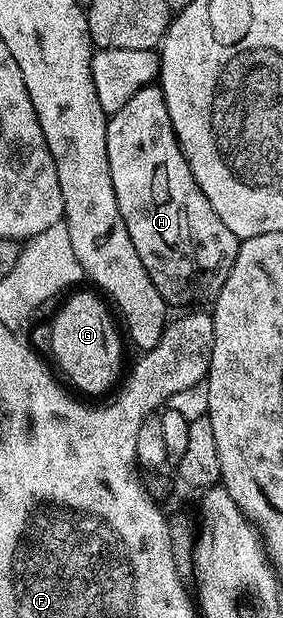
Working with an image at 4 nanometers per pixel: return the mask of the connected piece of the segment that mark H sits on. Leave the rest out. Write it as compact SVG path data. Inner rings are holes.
M150 85L136 91L114 115L108 116L105 132L115 201L131 237L131 245L135 245L135 253L139 253L139 261L143 261L143 269L147 269L155 289L159 289L170 308L185 307L188 303L201 305L204 299L216 300L231 273L239 240L227 225L223 225L219 213L215 213L211 201L195 181L173 132L160 86Z

